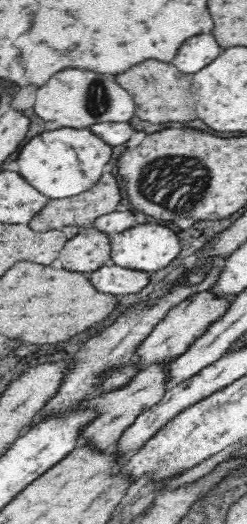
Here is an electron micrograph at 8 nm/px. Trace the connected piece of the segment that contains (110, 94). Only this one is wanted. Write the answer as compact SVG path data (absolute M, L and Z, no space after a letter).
M63 70L37 92L35 114L45 122L55 122L59 128L87 128L97 122L129 122L135 116L135 106L133 98L117 86L113 76Z

